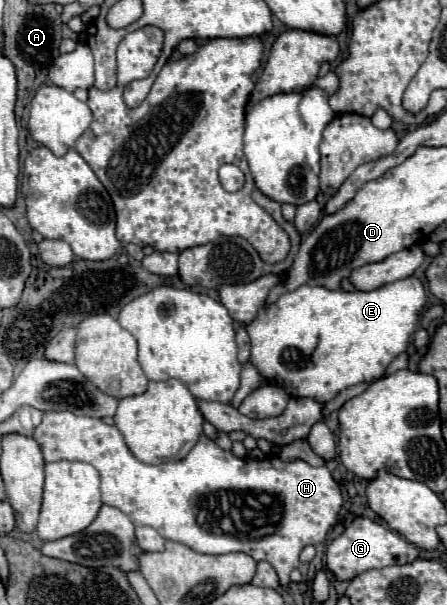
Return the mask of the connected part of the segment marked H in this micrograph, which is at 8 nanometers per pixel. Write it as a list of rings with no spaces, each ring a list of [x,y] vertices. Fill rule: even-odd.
[[[70,411],[44,413],[42,423],[34,431],[34,439],[42,447],[46,463],[68,459],[94,465],[100,473],[102,505],[120,509],[132,519],[136,527],[154,527],[164,539],[184,543],[196,553],[220,555],[244,551],[254,561],[268,561],[276,569],[284,587],[290,583],[290,571],[300,565],[300,551],[306,545],[316,545],[326,539],[328,529],[338,523],[338,513],[344,503],[342,491],[326,465],[312,467],[302,459],[282,461],[276,455],[262,461],[250,457],[240,459],[234,457],[232,451],[220,449],[204,433],[184,459],[168,461],[162,465],[148,465],[138,461],[126,447],[122,433],[114,425],[106,425],[94,417],[78,417]]]

